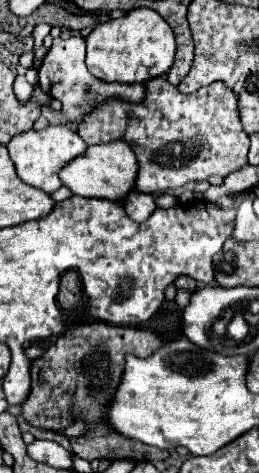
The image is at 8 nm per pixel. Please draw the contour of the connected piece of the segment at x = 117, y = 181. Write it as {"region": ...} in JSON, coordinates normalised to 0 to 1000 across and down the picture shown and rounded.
{"region":[[[467,296],[344,309],[336,321],[320,321],[320,330],[297,330],[290,338],[274,338],[274,347],[259,347],[259,355],[228,359],[228,376],[243,381],[243,393],[259,393],[282,410],[436,423],[436,427],[467,427],[490,414],[490,406],[506,406],[521,372],[529,372],[521,326],[490,309],[490,300]]]}

